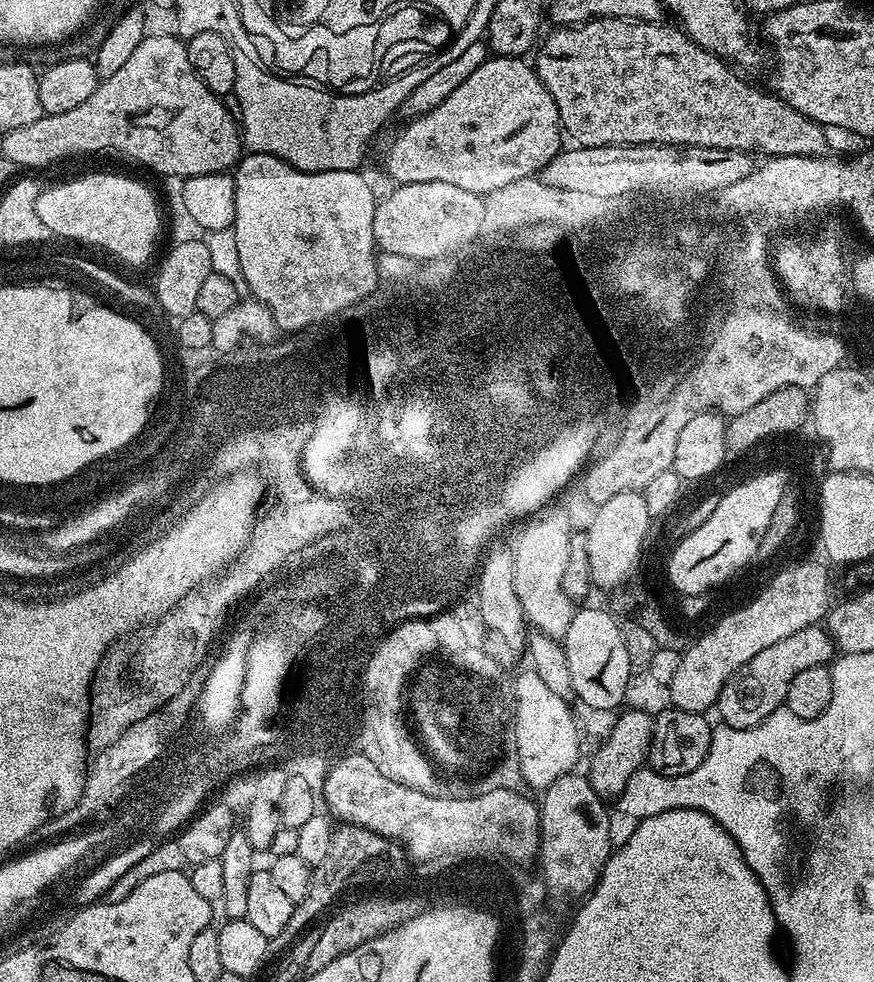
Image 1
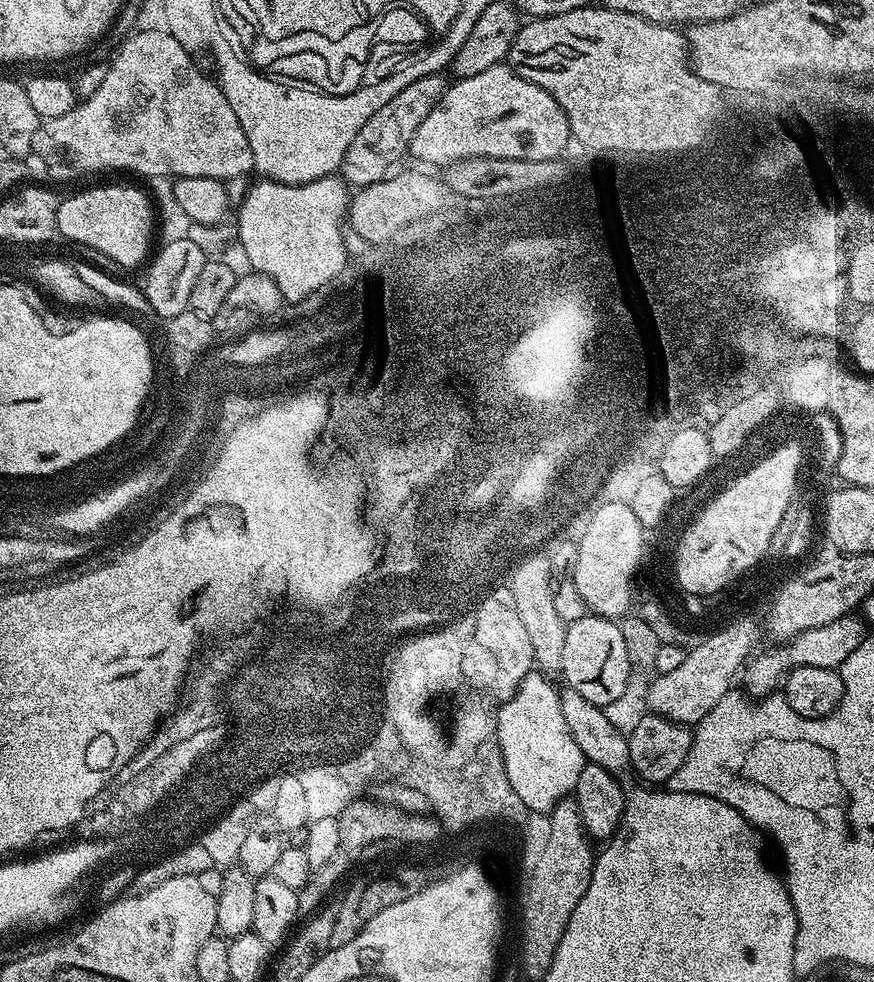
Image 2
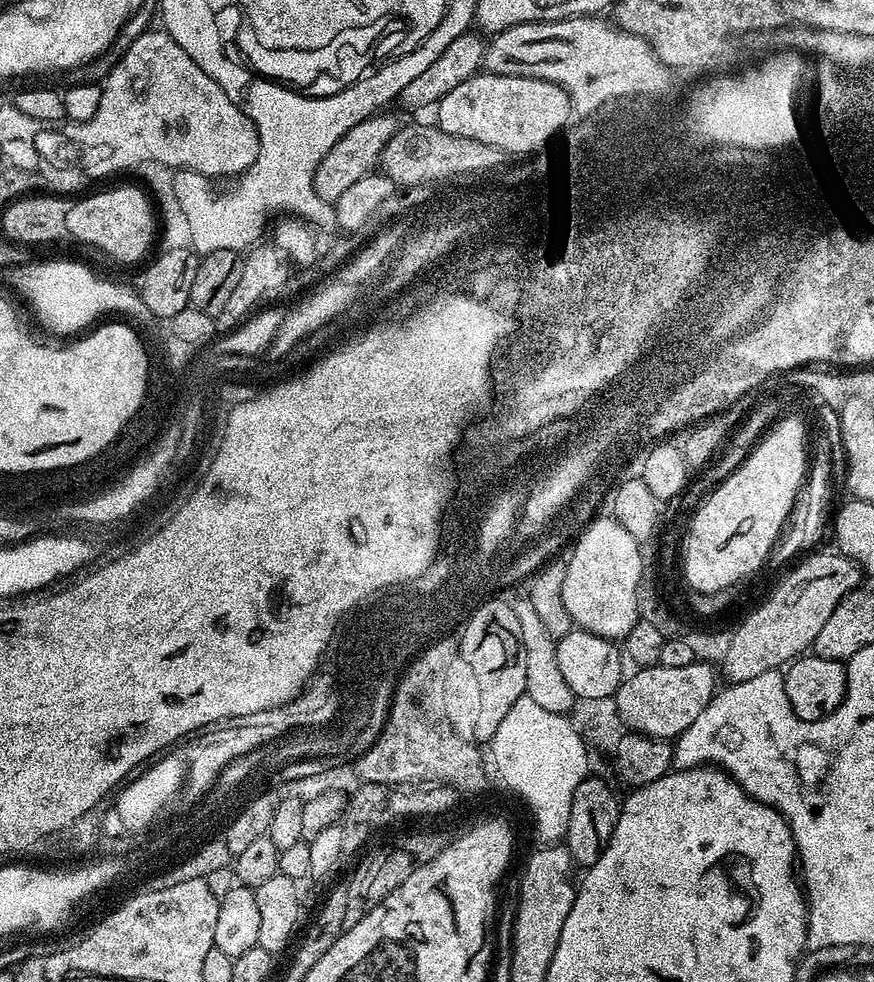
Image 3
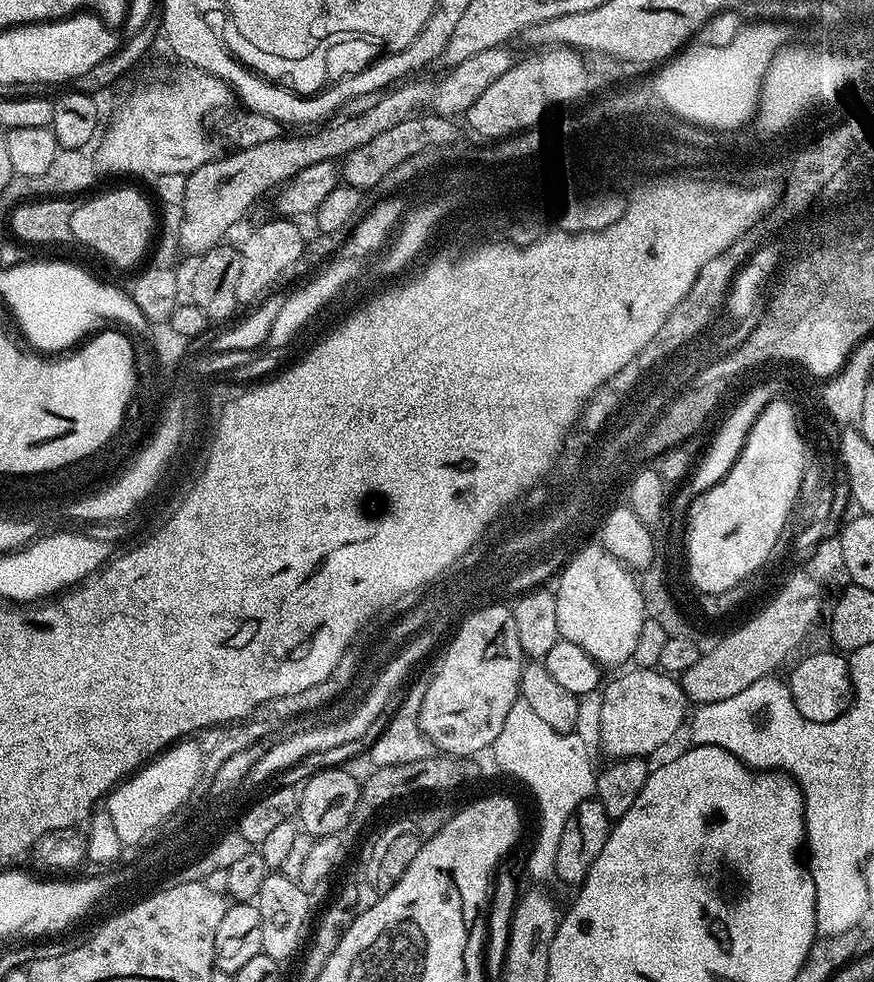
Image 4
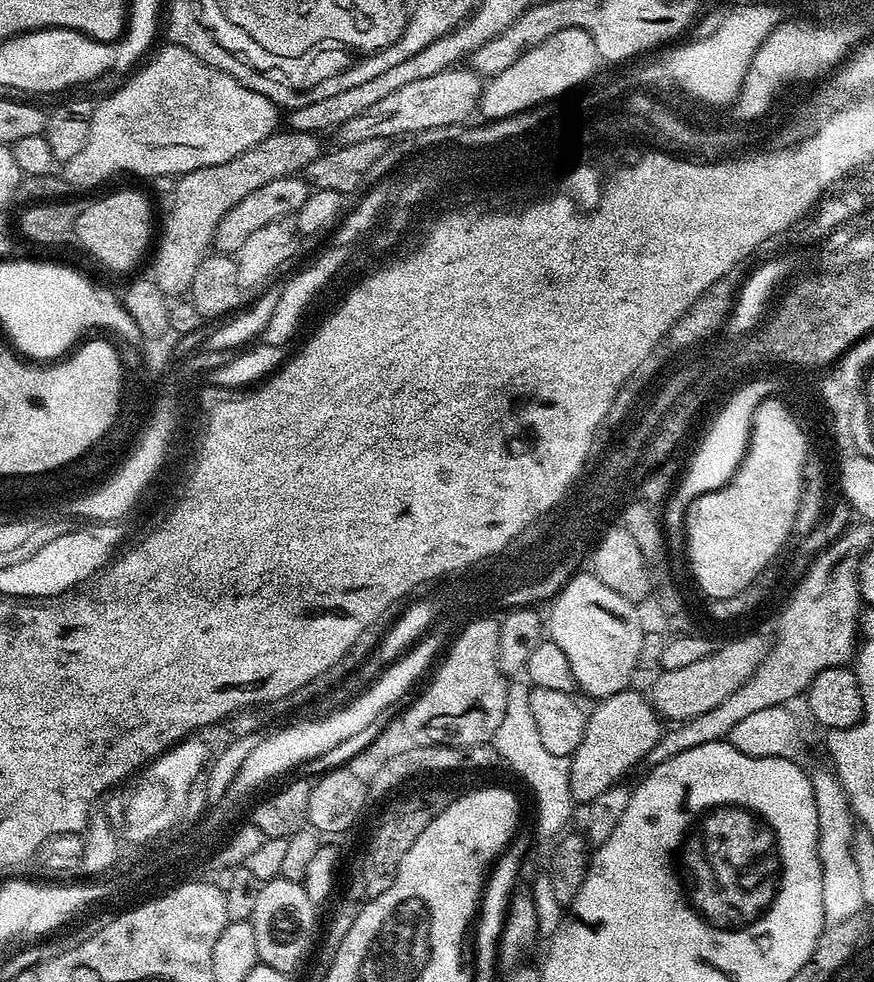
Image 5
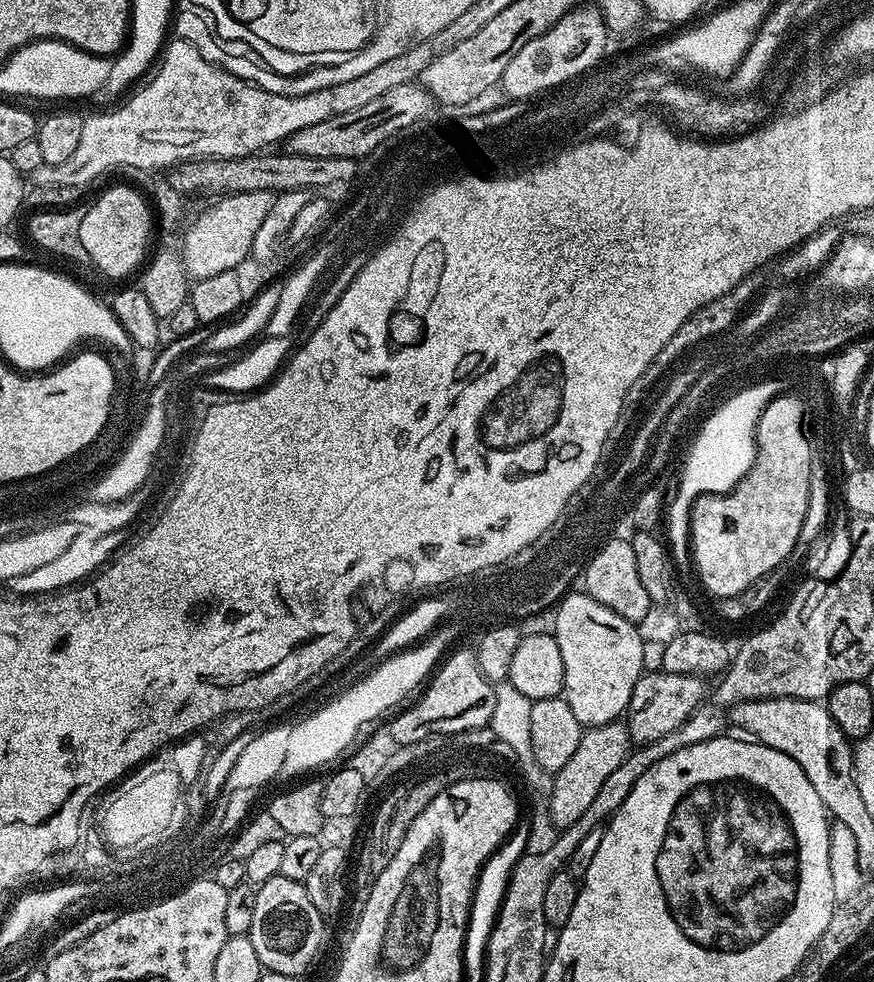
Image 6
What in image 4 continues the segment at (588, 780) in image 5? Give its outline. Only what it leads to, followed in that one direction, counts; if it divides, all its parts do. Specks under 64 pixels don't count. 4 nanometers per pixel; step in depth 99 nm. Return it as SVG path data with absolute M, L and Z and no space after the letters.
M633 667L631 671L614 677L609 684L607 681L599 693L600 744L608 758L651 757L651 752L670 743L676 731L683 724L685 727L690 712L688 695L675 675L656 668Z

